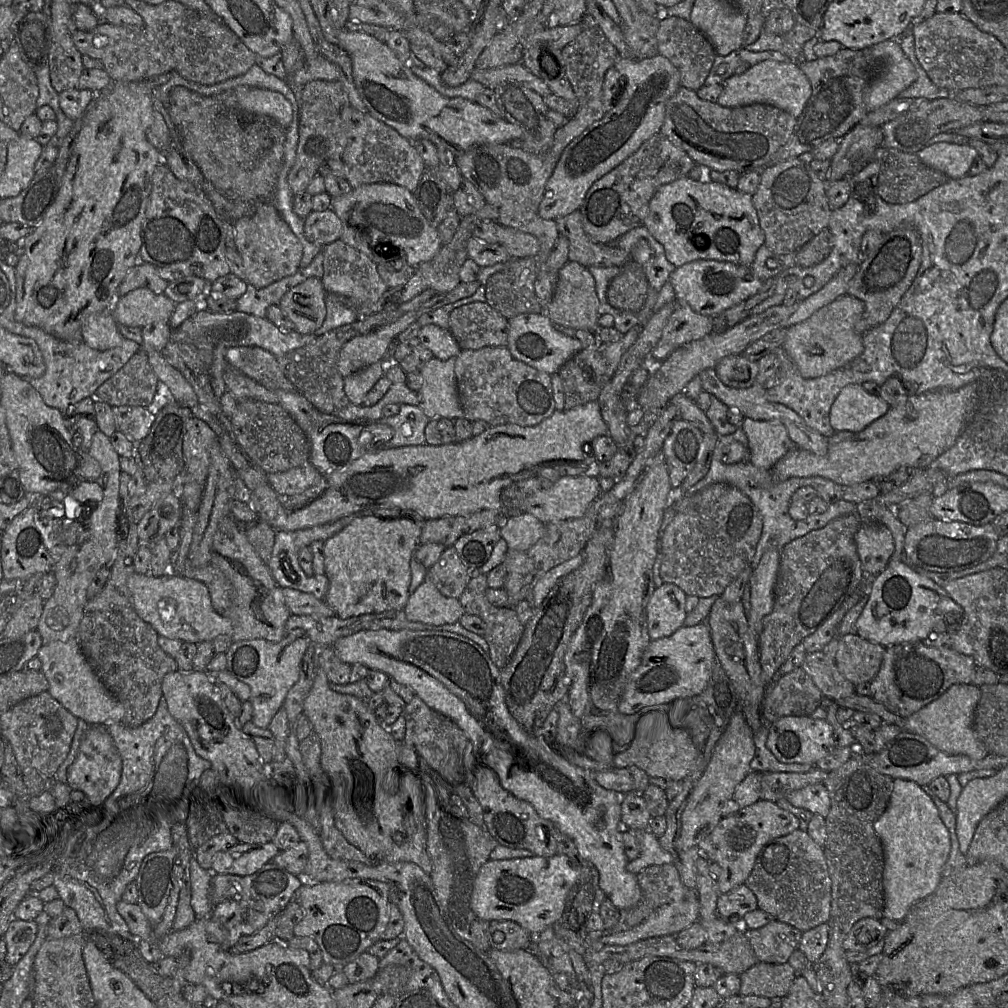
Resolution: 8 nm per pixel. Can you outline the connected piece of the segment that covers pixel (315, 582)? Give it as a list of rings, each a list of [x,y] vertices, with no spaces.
[[[371,511],[355,512],[343,518],[340,518],[334,522],[313,526],[301,530],[295,530],[295,531],[278,530],[275,535],[275,542],[272,551],[272,556],[268,561],[268,567],[271,571],[274,580],[282,588],[293,588],[305,593],[311,593],[318,599],[324,599],[329,588],[329,579],[325,574],[307,576],[299,564],[298,560],[299,551],[301,550],[301,548],[305,546],[310,546],[310,544],[314,541],[320,540],[325,542],[328,538],[332,537],[333,535],[341,531],[343,528],[345,528],[355,518],[367,515],[371,515]]]

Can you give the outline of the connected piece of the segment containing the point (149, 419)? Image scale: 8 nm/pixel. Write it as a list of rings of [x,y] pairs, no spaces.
[[[113,406],[116,430],[134,442],[142,440],[154,422],[156,415],[143,406]]]

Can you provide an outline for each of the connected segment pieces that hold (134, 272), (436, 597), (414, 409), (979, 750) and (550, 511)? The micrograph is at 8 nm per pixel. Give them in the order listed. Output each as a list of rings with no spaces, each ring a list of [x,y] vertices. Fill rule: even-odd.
[[[146,262],[132,266],[119,284],[117,295],[123,296],[129,291],[140,287],[149,288],[156,294],[164,293],[168,281],[157,274],[156,267],[159,266]]]
[[[427,576],[409,595],[403,611],[409,621],[431,625],[458,622],[465,613],[457,598],[444,596]]]
[[[399,404],[399,413],[392,417],[383,417],[375,421],[390,426],[394,435],[385,445],[385,449],[404,446],[425,445],[425,427],[429,418],[418,406]]]
[[[973,683],[954,685],[908,716],[902,731],[924,737],[945,753],[961,754],[980,760],[988,755],[985,745],[977,738],[973,729],[974,714],[980,698],[981,688],[979,686]]]
[[[594,474],[560,476],[549,489],[540,489],[524,501],[524,512],[534,515],[542,523],[582,517],[590,504],[601,494],[601,480]]]

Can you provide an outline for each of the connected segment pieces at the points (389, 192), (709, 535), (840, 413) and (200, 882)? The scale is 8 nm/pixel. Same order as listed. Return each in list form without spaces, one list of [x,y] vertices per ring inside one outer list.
[[[386,182],[363,184],[353,188],[350,192],[332,197],[331,207],[342,223],[342,234],[340,239],[346,244],[358,249],[374,260],[376,243],[389,244],[390,249],[396,245],[401,253],[402,266],[407,264],[417,268],[420,263],[431,260],[442,248],[438,234],[438,227],[429,222],[421,212],[412,191],[407,188]]]
[[[713,483],[695,493],[690,493],[689,495],[676,494],[670,500],[669,506],[673,506],[676,514],[667,526],[661,541],[662,562],[660,566],[660,576],[662,581],[671,582],[681,588],[685,594],[696,595],[699,598],[720,596],[730,581],[746,567],[749,567],[752,562],[757,542],[762,531],[762,519],[756,506],[742,491],[727,483]]]
[[[849,384],[842,388],[833,402],[829,419],[837,431],[858,433],[885,415],[890,405],[879,395],[873,395],[861,384]]]
[[[193,857],[190,861],[191,907],[196,919],[210,918],[213,905],[210,901],[210,887],[213,874],[202,869]]]

